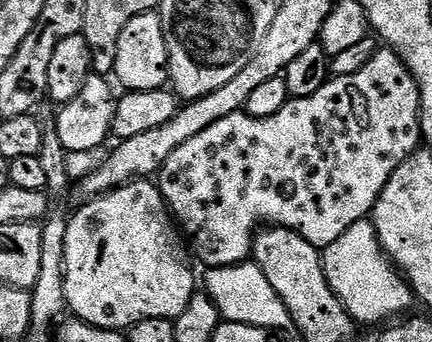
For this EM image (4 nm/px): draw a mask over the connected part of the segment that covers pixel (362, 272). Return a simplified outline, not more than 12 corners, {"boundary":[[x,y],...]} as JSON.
{"boundary":[[372,220],[356,221],[323,260],[358,326],[415,305]]}

